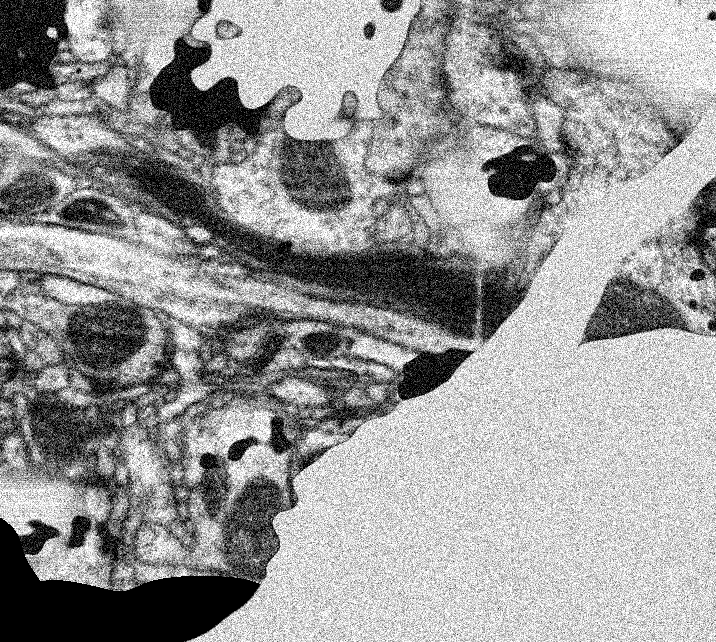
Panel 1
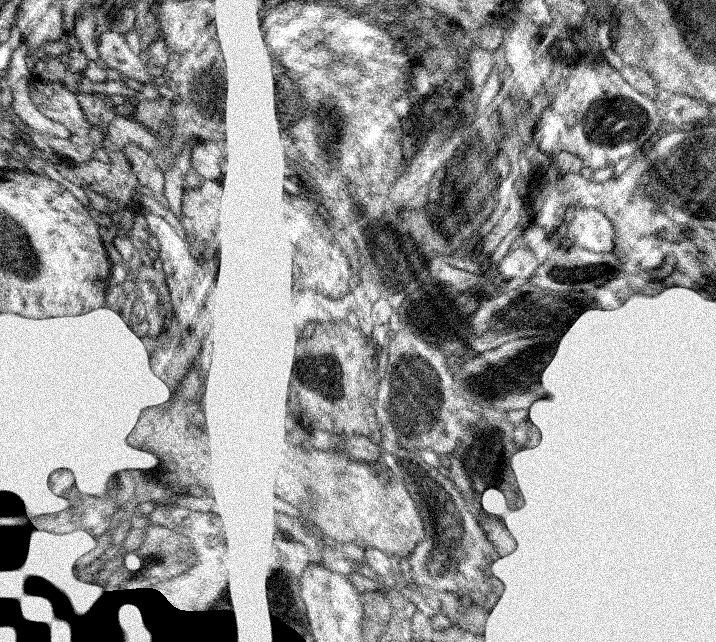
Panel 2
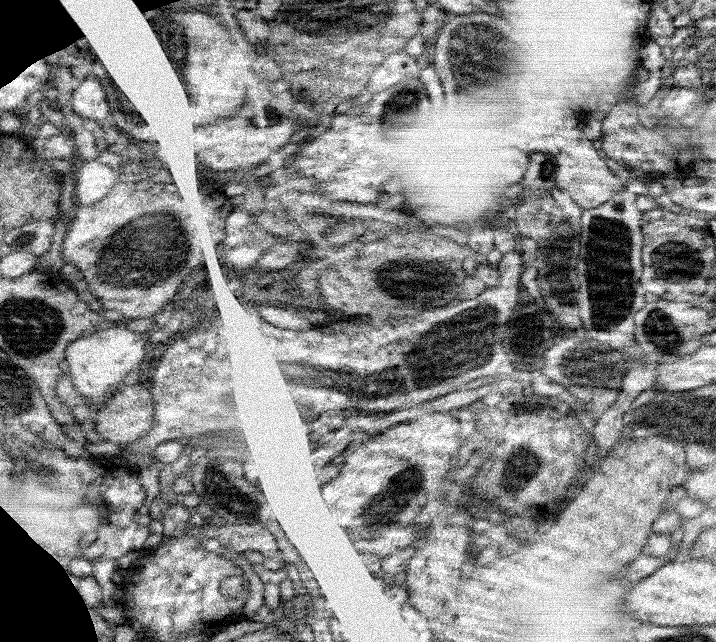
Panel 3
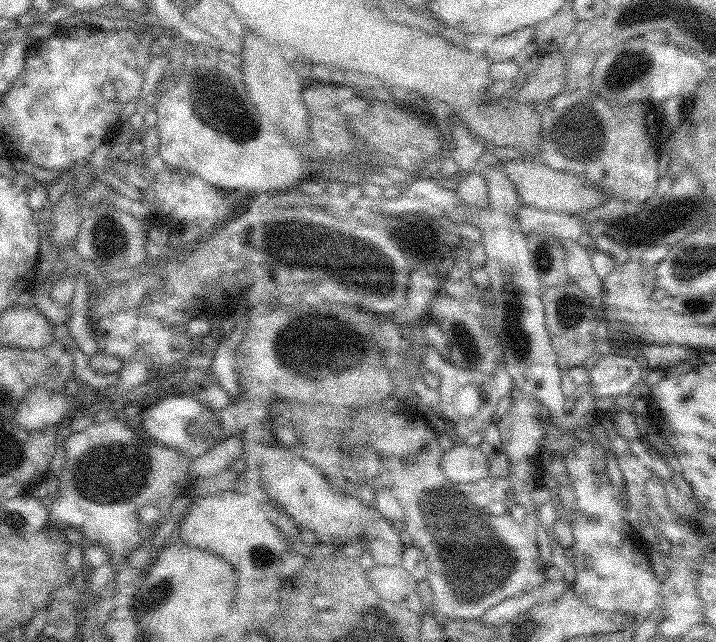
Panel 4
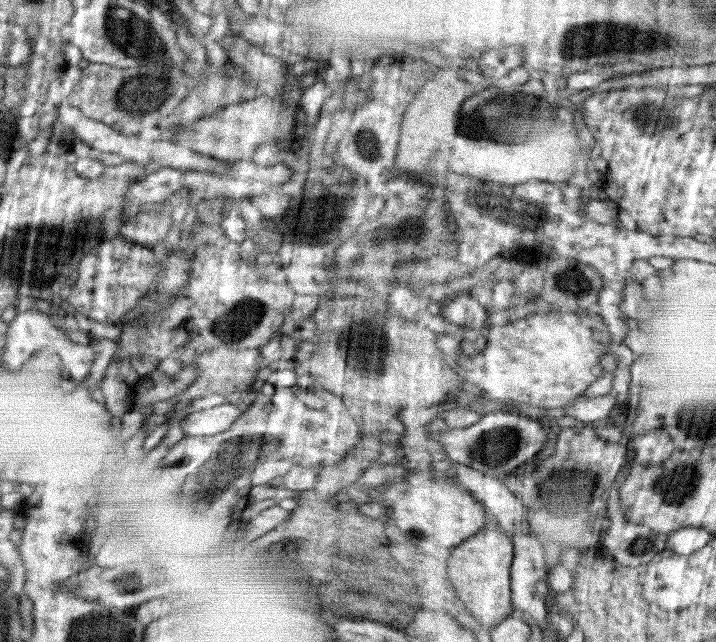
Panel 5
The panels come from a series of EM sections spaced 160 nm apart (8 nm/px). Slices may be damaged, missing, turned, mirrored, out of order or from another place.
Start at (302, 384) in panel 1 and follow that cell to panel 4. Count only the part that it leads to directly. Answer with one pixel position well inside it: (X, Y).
(462, 464)

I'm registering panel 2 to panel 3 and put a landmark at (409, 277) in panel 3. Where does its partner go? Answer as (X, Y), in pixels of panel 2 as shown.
(462, 197)

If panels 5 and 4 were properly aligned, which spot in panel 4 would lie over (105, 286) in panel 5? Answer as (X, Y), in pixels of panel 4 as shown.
(570, 339)

